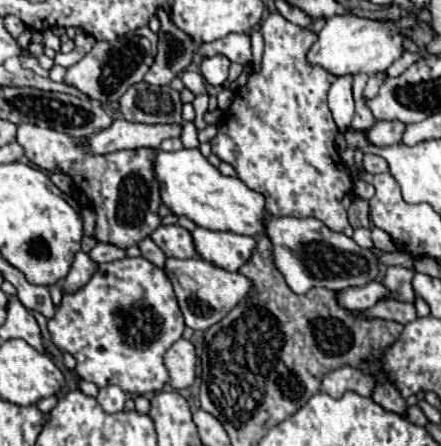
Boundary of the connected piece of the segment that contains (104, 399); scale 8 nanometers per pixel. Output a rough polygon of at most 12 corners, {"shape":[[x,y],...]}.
{"shape":[[116,385],[98,393],[98,403],[106,413],[124,409],[126,393]]}

